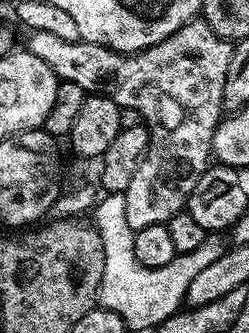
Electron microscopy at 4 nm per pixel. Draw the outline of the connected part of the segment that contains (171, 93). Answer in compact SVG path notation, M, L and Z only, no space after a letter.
M197 17L191 19L186 25L182 25L182 29L178 29L174 33L170 33L170 37L166 37L166 41L158 41L158 45L154 45L145 51L134 51L125 53L123 51L111 51L108 47L103 47L97 43L67 43L62 41L62 37L54 37L50 33L42 33L41 31L33 31L27 36L26 50L34 53L34 57L42 57L42 61L46 61L46 65L50 65L50 69L54 69L57 79L65 83L73 83L74 85L82 85L85 93L93 95L105 95L110 97L119 107L129 106L136 109L141 114L143 126L148 129L148 149L143 159L140 160L138 169L134 173L130 185L123 191L124 204L126 205L126 221L132 226L133 232L138 229L146 229L146 225L158 225L159 223L167 223L170 217L174 217L179 211L185 210L188 206L188 195L194 189L194 185L198 185L198 177L203 171L210 166L210 152L212 149L212 138L214 137L214 129L220 123L222 116L225 114L224 109L224 86L226 85L226 69L230 65L230 57L232 56L233 44L227 39L218 37L218 33L214 33L214 29L210 29L210 25L203 19Z

